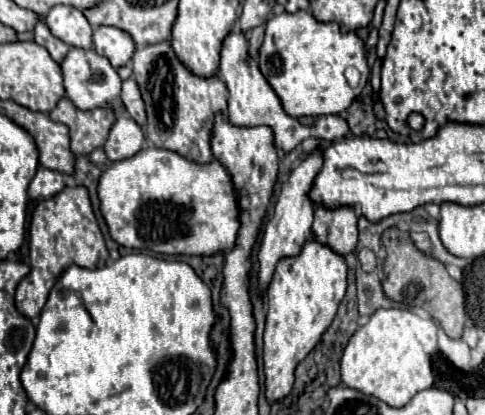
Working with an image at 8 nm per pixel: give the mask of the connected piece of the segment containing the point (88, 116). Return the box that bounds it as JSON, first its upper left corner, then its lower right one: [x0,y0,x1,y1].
[48,97,116,155]

